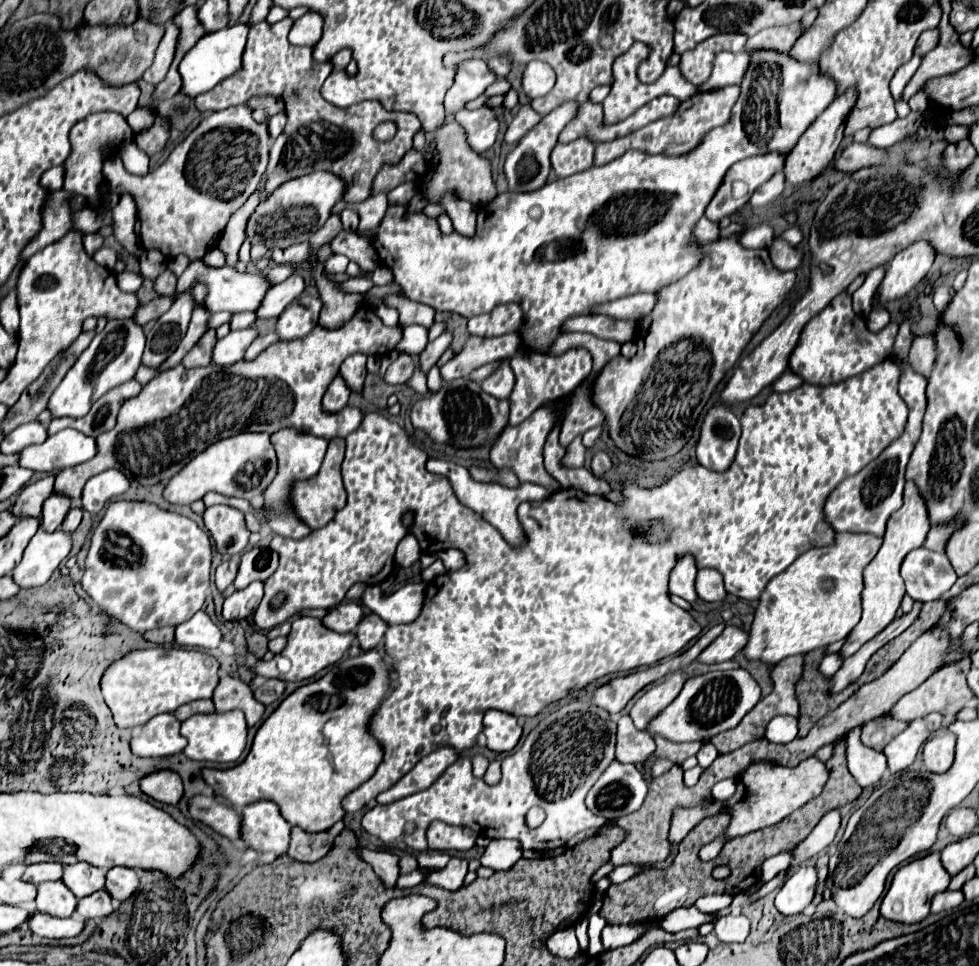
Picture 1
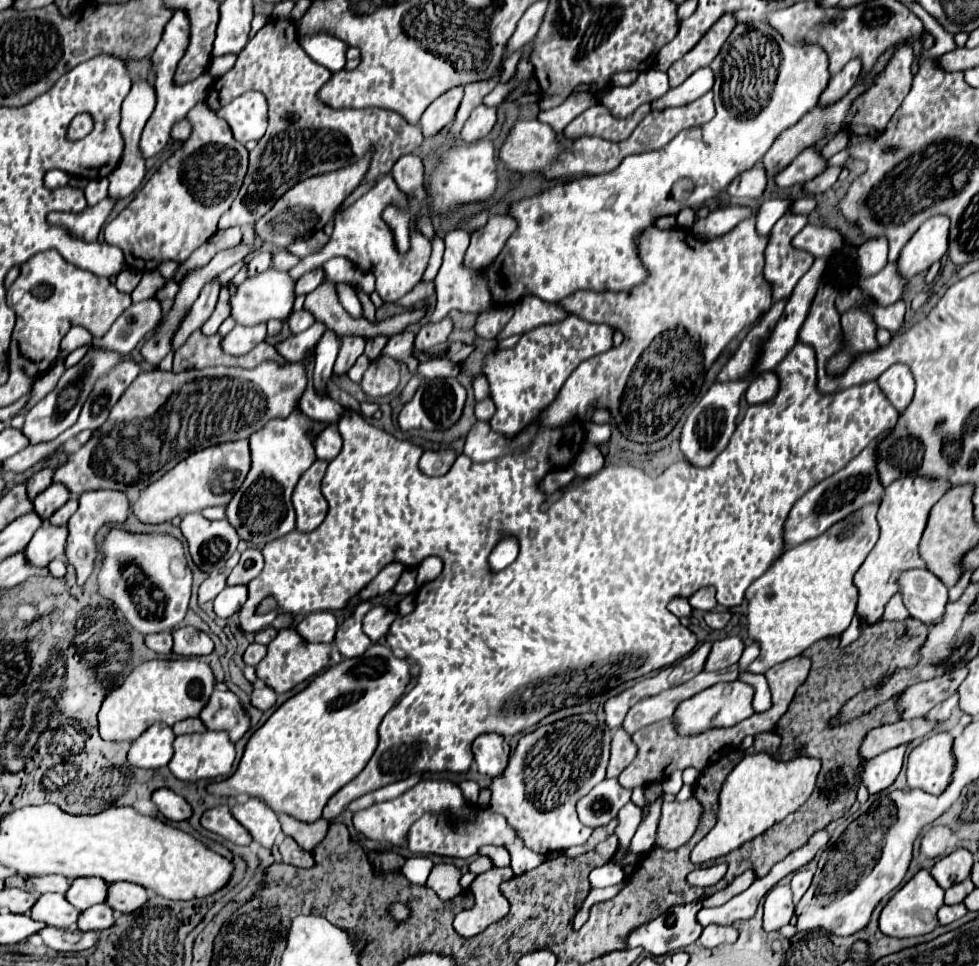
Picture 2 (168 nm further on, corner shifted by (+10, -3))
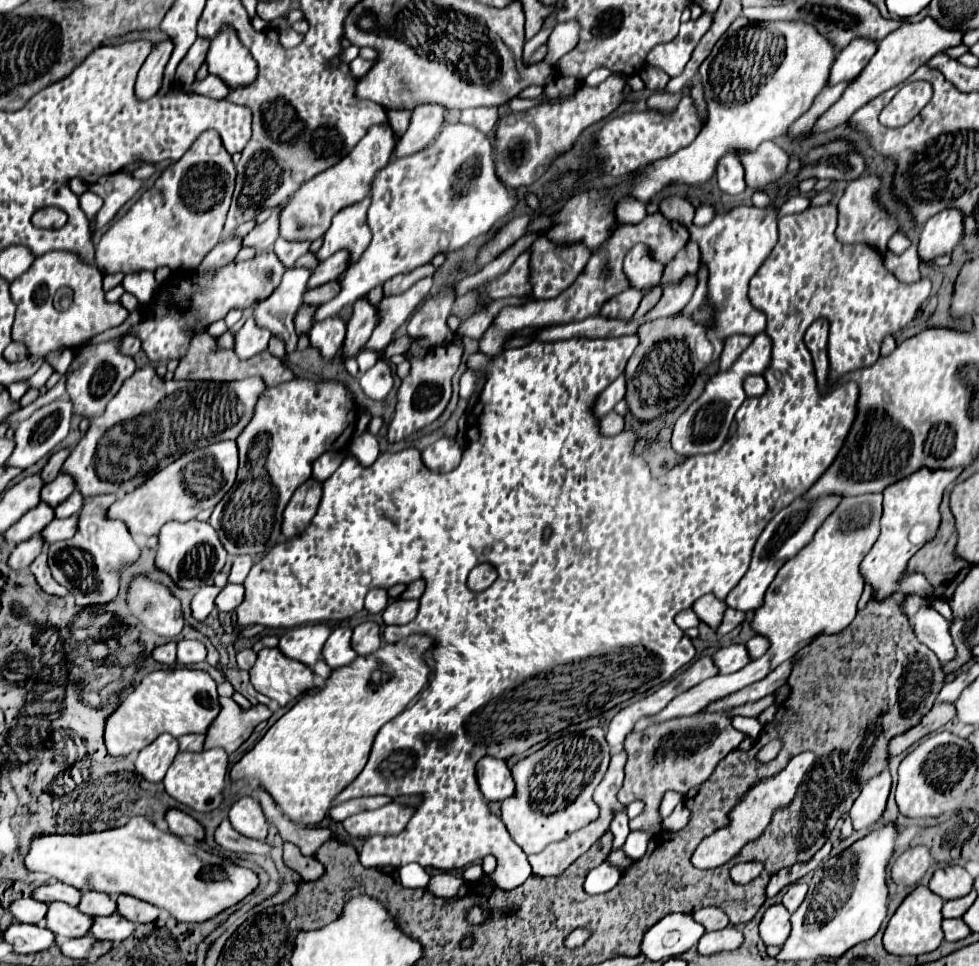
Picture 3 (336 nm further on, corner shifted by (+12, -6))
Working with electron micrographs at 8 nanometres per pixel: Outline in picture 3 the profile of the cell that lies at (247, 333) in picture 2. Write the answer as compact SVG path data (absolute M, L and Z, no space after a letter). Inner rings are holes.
M247 318L243 328L235 334L235 354L241 360L249 360L253 354L259 354L267 348L267 342L271 338L271 332L265 328L255 326L253 318Z

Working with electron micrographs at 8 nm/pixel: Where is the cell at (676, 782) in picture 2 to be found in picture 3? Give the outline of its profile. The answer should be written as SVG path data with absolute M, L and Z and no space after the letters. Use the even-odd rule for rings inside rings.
M667 792L667 794L663 794L663 798L661 798L661 804L659 804L659 816L661 818L667 818L669 814L671 814L671 810L679 804L683 800L683 794L677 794L677 792Z

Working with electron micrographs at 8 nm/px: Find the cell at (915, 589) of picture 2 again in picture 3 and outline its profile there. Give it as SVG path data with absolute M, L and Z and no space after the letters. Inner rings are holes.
M921 606L911 620L913 632L919 642L929 646L937 658L951 660L955 656L955 646L949 634L949 622L931 606Z

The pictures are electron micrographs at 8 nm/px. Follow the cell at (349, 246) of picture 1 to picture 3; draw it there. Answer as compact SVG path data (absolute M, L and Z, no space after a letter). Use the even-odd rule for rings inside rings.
M279 238L275 242L275 254L289 268L289 266L293 266L297 262L299 256L309 252L309 246L311 246L311 242L287 242L287 240Z

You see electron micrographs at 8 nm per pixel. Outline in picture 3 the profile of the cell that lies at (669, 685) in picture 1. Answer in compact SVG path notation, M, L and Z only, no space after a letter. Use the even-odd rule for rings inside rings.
M863 494L849 496L839 504L839 510L827 518L815 538L787 564L781 566L779 574L767 588L763 604L755 610L751 620L751 630L769 640L769 650L759 658L749 662L745 668L733 674L717 674L705 682L693 686L691 690L673 698L659 714L649 716L649 722L673 720L677 716L691 716L703 710L711 700L723 698L759 682L771 670L775 670L785 660L793 658L803 646L807 646L819 634L837 634L849 626L857 614L857 602L863 592L863 578L859 574L859 564L871 550L879 536L883 494Z

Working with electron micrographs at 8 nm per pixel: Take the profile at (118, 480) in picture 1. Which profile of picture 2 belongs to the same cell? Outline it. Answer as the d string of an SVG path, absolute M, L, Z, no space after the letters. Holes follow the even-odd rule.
M87 491L79 497L79 509L67 523L69 539L67 539L67 549L65 549L67 563L75 569L79 587L85 585L85 581L89 579L89 575L95 567L95 559L99 557L97 545L95 545L95 533L103 525L121 525L121 523L125 523L127 515L129 515L129 501L127 501L125 493L121 493L121 491Z

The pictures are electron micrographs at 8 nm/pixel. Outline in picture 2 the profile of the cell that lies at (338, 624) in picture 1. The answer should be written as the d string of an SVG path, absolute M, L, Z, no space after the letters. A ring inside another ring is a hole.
M319 611L305 615L297 625L295 631L307 641L307 643L331 643L337 629L337 621L333 613Z

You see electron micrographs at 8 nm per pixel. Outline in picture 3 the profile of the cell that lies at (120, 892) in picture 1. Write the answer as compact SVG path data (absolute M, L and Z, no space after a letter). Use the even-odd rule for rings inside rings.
M121 894L117 898L117 912L131 922L153 922L159 916L159 908L127 894Z

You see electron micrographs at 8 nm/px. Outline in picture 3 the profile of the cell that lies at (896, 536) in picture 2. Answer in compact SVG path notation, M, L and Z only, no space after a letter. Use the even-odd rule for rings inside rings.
M917 470L915 474L887 486L883 490L883 516L881 516L881 536L879 540L873 544L871 552L863 558L861 562L861 576L865 580L865 584L871 584L873 588L873 598L875 600L885 600L887 596L901 592L901 594L917 594L921 598L931 598L935 600L935 590L931 586L931 582L921 574L921 572L907 572L907 562L909 558L927 542L935 536L935 530L939 526L939 504L941 504L941 496L943 490L959 476L959 470Z

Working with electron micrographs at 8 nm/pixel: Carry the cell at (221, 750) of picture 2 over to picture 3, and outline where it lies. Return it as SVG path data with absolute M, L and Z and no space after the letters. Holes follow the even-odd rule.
M211 748L201 752L177 752L173 764L169 766L163 784L165 790L179 800L181 804L197 810L197 812L209 812L217 808L223 800L221 792L225 788L225 776L227 776L227 752L223 748Z

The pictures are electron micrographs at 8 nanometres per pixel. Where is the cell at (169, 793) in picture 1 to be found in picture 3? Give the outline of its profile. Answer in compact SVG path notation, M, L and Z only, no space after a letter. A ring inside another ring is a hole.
M171 808L165 812L165 820L169 824L169 830L181 838L185 836L193 836L195 840L203 840L203 826L189 814L185 814L183 810Z

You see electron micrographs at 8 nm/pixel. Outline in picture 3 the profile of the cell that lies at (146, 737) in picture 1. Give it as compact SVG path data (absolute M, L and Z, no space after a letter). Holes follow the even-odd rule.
M161 734L139 752L139 756L135 760L135 770L145 780L159 782L159 780L163 780L167 768L171 766L177 750L179 750L177 740L171 734Z

